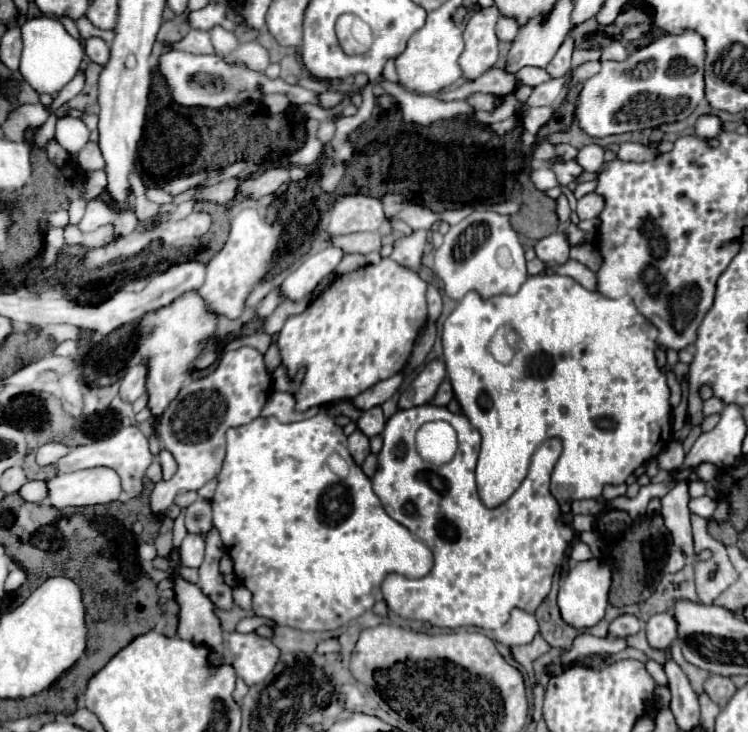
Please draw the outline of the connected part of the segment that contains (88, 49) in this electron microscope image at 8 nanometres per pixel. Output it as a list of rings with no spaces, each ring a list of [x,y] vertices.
[[[91,37],[91,39],[85,41],[85,53],[87,53],[87,57],[89,57],[93,63],[97,63],[97,65],[101,65],[101,67],[107,65],[109,55],[111,55],[109,45],[107,45],[103,39],[97,39],[97,37]]]

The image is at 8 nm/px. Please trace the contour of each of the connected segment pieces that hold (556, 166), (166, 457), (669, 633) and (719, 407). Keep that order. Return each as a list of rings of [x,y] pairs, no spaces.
[[[555,161],[555,163],[551,163],[551,169],[555,171],[557,181],[559,181],[563,187],[567,187],[571,181],[577,183],[577,179],[585,173],[585,169],[583,169],[577,161],[567,161],[567,163]]]
[[[161,449],[159,459],[161,459],[163,479],[171,479],[171,477],[175,475],[175,471],[177,471],[177,461],[175,461],[175,457],[173,457],[173,455],[171,455],[167,449]]]
[[[657,613],[647,621],[647,639],[657,649],[667,649],[677,637],[677,621],[671,613]]]
[[[711,397],[707,401],[703,401],[703,415],[713,415],[713,413],[721,413],[725,407],[725,403],[719,397]]]

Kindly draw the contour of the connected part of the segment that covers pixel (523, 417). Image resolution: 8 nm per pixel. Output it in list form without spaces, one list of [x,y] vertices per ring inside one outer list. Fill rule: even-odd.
[[[533,275],[533,277],[527,277],[523,287],[515,295],[499,295],[499,297],[491,297],[487,301],[483,301],[477,293],[467,293],[459,301],[455,311],[443,323],[443,361],[447,365],[447,377],[449,377],[451,385],[453,385],[454,398],[459,401],[459,405],[461,405],[465,417],[471,421],[471,425],[481,433],[481,453],[479,453],[477,471],[475,471],[477,473],[477,491],[479,491],[481,501],[487,507],[497,507],[497,505],[505,503],[507,497],[511,497],[511,493],[527,477],[527,469],[529,469],[531,457],[535,453],[535,447],[539,443],[543,443],[545,439],[549,439],[549,437],[559,437],[563,441],[563,453],[561,453],[561,457],[559,457],[559,461],[557,461],[557,465],[553,469],[553,477],[551,477],[551,495],[557,501],[597,499],[597,497],[601,497],[605,485],[621,485],[621,483],[625,483],[625,479],[637,467],[641,467],[645,461],[657,457],[671,441],[669,387],[667,387],[665,373],[655,363],[657,335],[659,335],[659,331],[655,329],[655,325],[651,325],[651,321],[647,321],[637,311],[631,297],[625,295],[625,297],[619,297],[619,299],[609,299],[609,297],[603,297],[599,291],[589,291],[589,289],[581,287],[571,277]],[[503,325],[511,325],[519,333],[519,347],[515,351],[513,363],[509,363],[509,365],[501,365],[501,363],[493,361],[493,357],[487,351],[487,343],[489,343],[491,335],[495,333],[497,327],[503,327]]]

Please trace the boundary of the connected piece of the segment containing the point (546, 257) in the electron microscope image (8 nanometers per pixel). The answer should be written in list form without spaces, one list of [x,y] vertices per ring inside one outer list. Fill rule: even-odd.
[[[553,233],[537,241],[535,253],[543,263],[563,265],[569,261],[569,241],[565,233]]]

